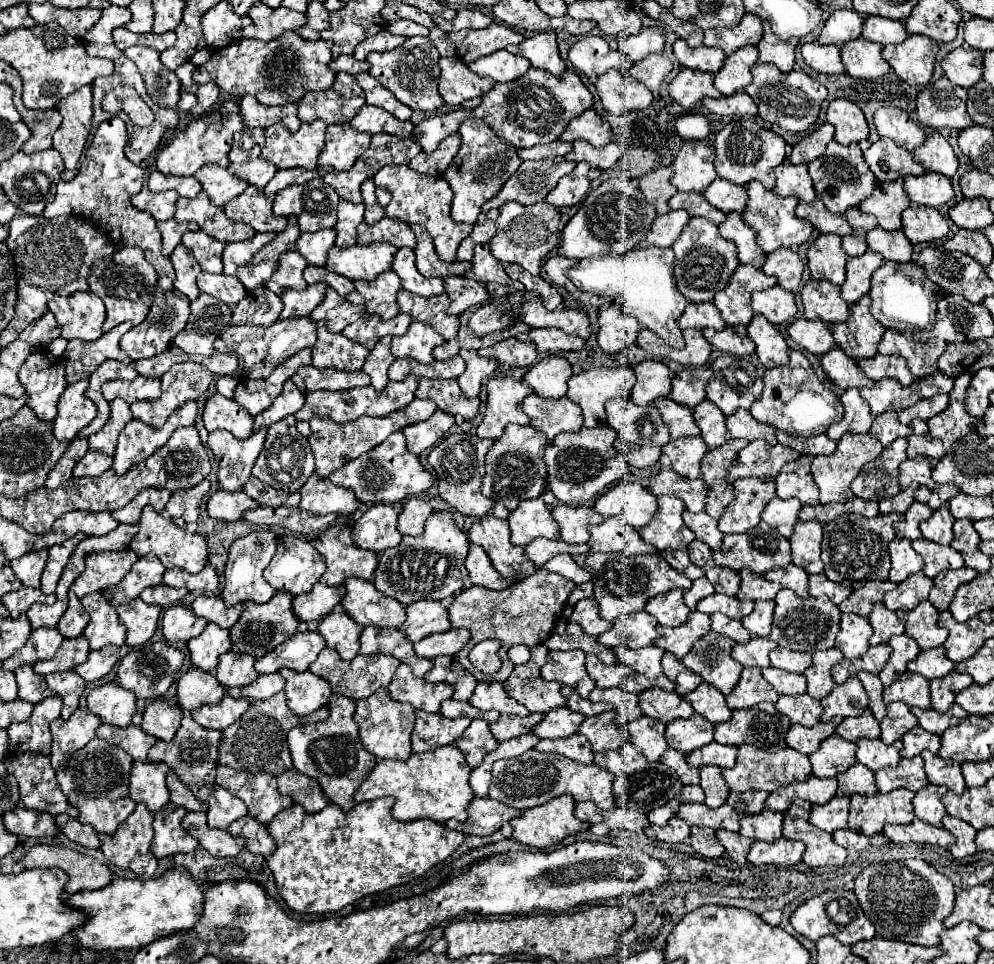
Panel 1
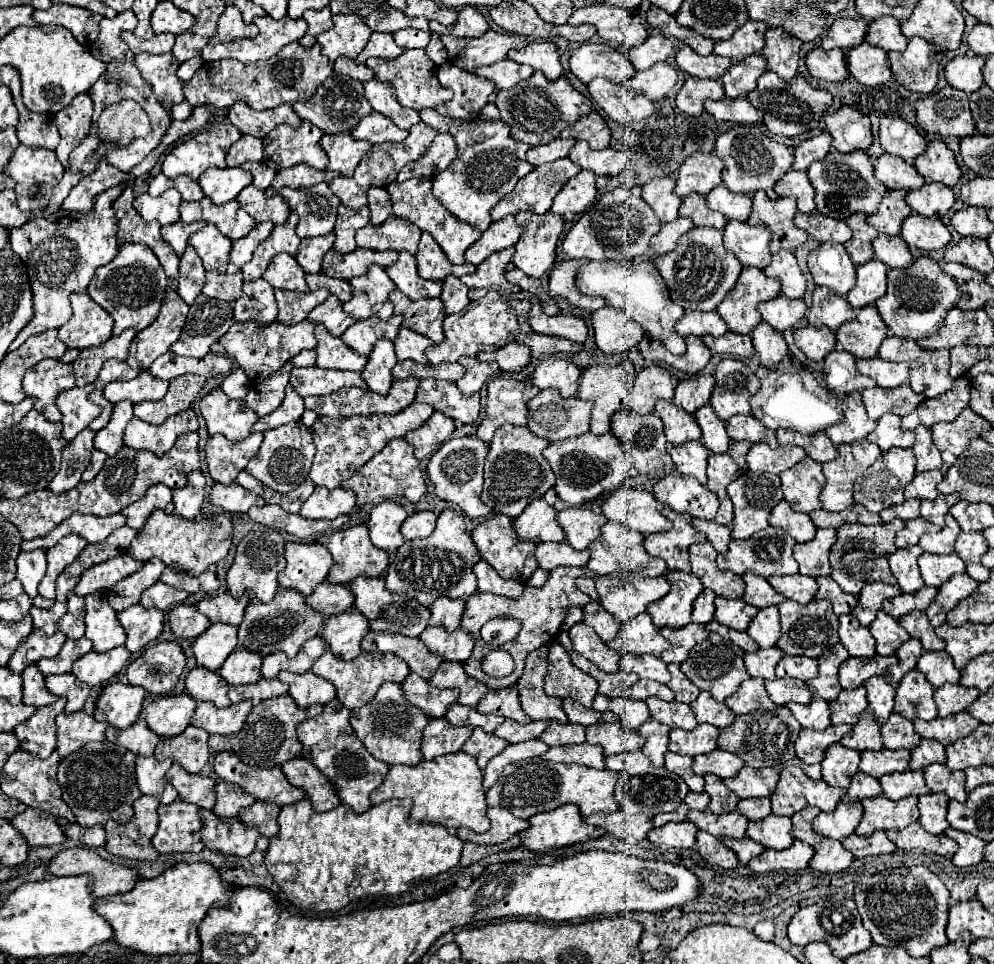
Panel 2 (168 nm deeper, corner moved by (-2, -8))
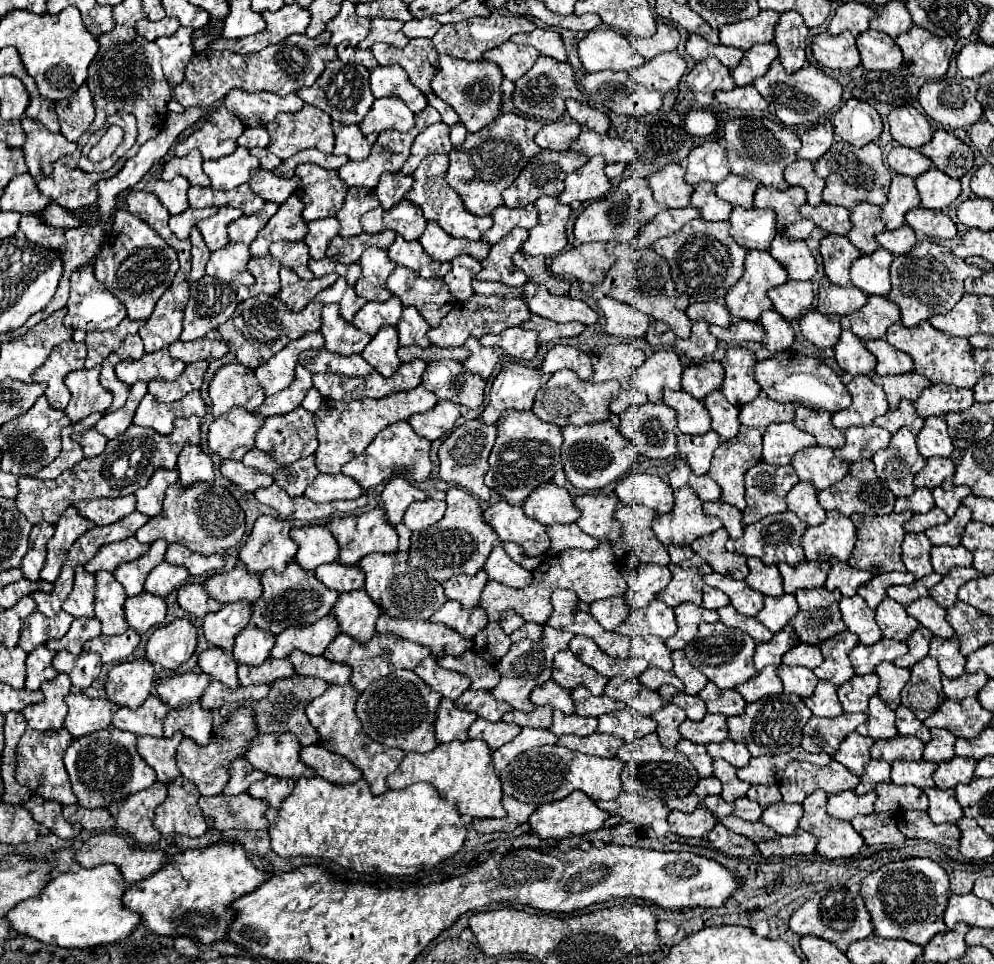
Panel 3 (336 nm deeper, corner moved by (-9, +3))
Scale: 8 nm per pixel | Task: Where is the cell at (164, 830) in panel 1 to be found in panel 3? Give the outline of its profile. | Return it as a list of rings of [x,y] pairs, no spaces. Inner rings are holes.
[[[180,777],[168,785],[168,797],[156,809],[154,827],[162,835],[188,835],[188,837],[202,837],[208,831],[204,821],[202,809],[198,807],[200,793],[194,783]]]

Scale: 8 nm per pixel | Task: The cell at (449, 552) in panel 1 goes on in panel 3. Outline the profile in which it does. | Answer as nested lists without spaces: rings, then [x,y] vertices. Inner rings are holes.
[[[452,487],[446,493],[444,517],[436,525],[412,533],[408,563],[424,571],[430,579],[438,583],[444,583],[460,573],[474,577],[482,569],[484,559],[488,557],[488,553],[494,549],[496,543],[498,543],[498,535],[492,531],[492,527],[488,527],[488,523],[484,523],[478,501],[470,493]]]

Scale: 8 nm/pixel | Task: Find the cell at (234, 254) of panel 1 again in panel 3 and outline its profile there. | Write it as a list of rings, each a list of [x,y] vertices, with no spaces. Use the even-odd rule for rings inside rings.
[[[266,203],[264,209],[260,209],[256,215],[242,215],[228,227],[228,239],[230,243],[246,243],[250,245],[260,229],[268,223],[268,219],[278,211],[278,203]]]

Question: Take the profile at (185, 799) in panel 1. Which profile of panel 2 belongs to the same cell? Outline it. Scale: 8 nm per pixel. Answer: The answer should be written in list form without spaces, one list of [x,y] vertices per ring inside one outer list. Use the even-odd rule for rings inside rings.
[[[173,762],[171,770],[167,772],[167,780],[177,788],[179,796],[185,802],[211,810],[215,806],[215,780],[203,774],[189,774],[183,770],[179,762]]]

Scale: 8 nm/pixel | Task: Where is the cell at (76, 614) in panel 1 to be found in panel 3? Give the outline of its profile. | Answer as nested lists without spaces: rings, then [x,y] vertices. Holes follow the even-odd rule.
[[[84,567],[76,569],[74,589],[64,601],[62,609],[72,617],[94,617],[94,575],[84,571]]]

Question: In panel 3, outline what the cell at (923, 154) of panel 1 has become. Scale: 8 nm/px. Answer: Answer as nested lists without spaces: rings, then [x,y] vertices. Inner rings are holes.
[[[946,129],[934,131],[932,141],[922,147],[922,153],[930,157],[940,171],[954,179],[960,179],[974,165],[972,149]]]

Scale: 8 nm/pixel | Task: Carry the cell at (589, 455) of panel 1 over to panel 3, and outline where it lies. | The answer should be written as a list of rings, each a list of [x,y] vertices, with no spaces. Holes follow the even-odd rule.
[[[610,419],[598,421],[598,423],[588,423],[582,427],[566,425],[562,429],[562,437],[564,437],[564,443],[560,447],[560,453],[562,453],[562,461],[564,461],[566,479],[576,489],[582,489],[582,491],[594,491],[594,489],[602,489],[610,483],[616,483],[622,475],[626,475],[630,465],[635,463],[638,458],[636,447],[632,443],[628,443],[628,439],[624,439],[624,435],[620,435],[620,429]]]

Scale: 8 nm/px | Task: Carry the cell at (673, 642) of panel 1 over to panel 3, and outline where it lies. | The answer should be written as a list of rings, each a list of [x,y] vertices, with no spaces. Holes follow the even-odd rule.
[[[692,603],[678,605],[674,609],[674,613],[676,613],[676,621],[678,621],[678,631],[674,637],[666,639],[666,647],[670,651],[684,649],[688,645],[688,641],[698,633],[700,623],[716,623],[718,621],[716,611],[708,611],[704,607],[692,605]]]

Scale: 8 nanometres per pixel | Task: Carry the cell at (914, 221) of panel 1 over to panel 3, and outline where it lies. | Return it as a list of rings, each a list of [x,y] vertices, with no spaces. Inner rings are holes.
[[[916,207],[906,213],[906,223],[916,233],[922,233],[926,237],[936,237],[936,239],[954,239],[958,233],[956,223],[948,217],[948,213],[938,209]]]

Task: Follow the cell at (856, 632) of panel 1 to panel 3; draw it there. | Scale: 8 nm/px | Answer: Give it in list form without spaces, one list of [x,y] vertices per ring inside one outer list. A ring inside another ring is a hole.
[[[858,595],[844,597],[840,601],[840,611],[842,621],[852,633],[858,635],[862,645],[874,645],[882,639],[882,631],[874,619],[874,611]]]

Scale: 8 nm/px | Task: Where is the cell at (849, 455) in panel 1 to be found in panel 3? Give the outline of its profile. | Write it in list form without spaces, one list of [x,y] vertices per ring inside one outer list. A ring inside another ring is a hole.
[[[874,423],[866,427],[846,429],[844,435],[846,435],[846,445],[842,449],[836,449],[834,455],[848,465],[854,465],[856,461],[872,459],[878,449],[888,447],[892,437],[888,431],[884,431]]]

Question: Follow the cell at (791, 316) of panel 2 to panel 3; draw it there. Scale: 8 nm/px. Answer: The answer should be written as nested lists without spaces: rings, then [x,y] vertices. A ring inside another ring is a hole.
[[[792,279],[780,287],[770,289],[768,297],[774,303],[774,309],[788,321],[802,317],[814,301],[812,283],[810,281],[792,281]]]

